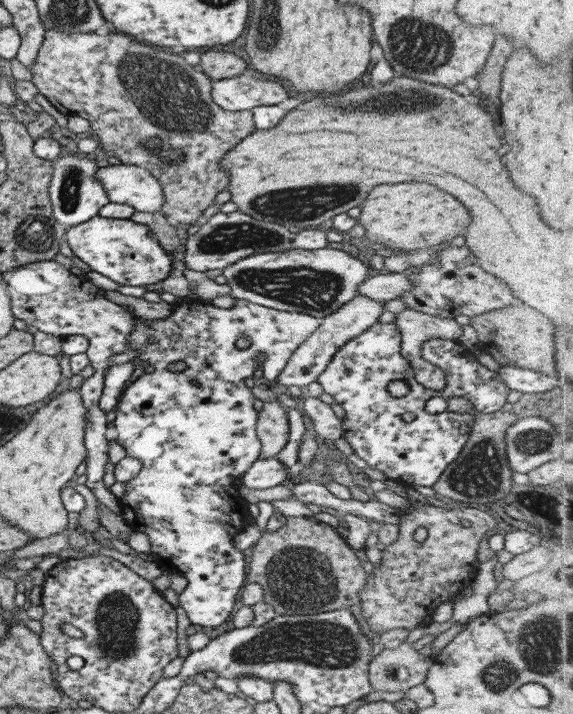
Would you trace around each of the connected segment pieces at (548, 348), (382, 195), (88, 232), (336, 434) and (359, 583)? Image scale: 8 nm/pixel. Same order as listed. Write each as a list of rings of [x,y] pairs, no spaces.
[[[519,302],[473,316],[471,325],[475,328],[479,340],[478,349],[489,353],[502,367],[518,366],[518,368],[536,370],[536,372],[550,376],[556,372],[554,326],[540,312],[536,312],[524,304]]]
[[[426,182],[376,186],[359,207],[361,214],[357,222],[362,224],[366,236],[390,249],[409,251],[440,245],[456,236],[464,236],[470,224],[468,210],[456,198]]]
[[[94,218],[68,228],[65,240],[74,255],[94,272],[100,272],[126,286],[146,286],[169,277],[172,270],[172,259],[158,242],[148,226],[130,219]]]
[[[308,397],[304,400],[305,413],[311,418],[314,430],[320,438],[324,438],[328,446],[341,437],[341,420],[336,417],[330,404],[324,403],[318,397]]]
[[[288,517],[287,523],[279,530],[268,530],[263,533],[263,537],[256,542],[256,546],[252,546],[252,554],[248,554],[248,574],[246,576],[246,583],[256,583],[264,589],[263,600],[268,603],[277,612],[278,615],[302,615],[302,614],[318,614],[348,608],[353,604],[360,602],[360,590],[364,590],[366,582],[368,582],[368,574],[362,568],[361,561],[353,552],[352,547],[346,543],[336,528],[316,521],[312,517]]]

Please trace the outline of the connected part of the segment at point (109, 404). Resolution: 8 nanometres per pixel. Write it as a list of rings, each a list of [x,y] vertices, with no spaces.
[[[128,361],[123,364],[114,363],[113,365],[110,365],[110,368],[106,369],[103,378],[103,393],[98,401],[100,410],[107,413],[117,406],[119,403],[118,395],[120,394],[120,390],[122,390],[122,387],[124,386],[124,382],[132,376],[135,368],[135,364]]]

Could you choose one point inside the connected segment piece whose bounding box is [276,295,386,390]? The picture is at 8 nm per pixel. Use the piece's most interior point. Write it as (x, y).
(306, 363)

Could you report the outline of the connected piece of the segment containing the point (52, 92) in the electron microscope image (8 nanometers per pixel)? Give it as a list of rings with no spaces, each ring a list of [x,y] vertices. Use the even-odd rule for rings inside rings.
[[[45,31],[44,41],[38,52],[38,56],[36,56],[36,62],[34,62],[34,66],[32,66],[31,75],[31,81],[38,89],[40,95],[46,97],[46,99],[52,103],[52,106],[60,110],[62,114],[65,114],[67,117],[72,115],[80,116],[80,118],[86,118],[86,120],[90,122],[90,134],[93,134],[94,138],[102,143],[103,150],[112,150],[112,152],[115,152],[115,162],[144,168],[146,171],[150,172],[150,175],[157,178],[157,181],[161,184],[163,197],[165,198],[160,211],[164,216],[171,219],[175,225],[194,225],[196,220],[202,216],[202,212],[204,212],[210,204],[213,204],[216,194],[222,192],[222,190],[226,190],[227,184],[229,183],[228,173],[220,167],[222,160],[224,160],[224,154],[233,146],[236,146],[236,143],[242,142],[242,138],[246,138],[257,129],[253,121],[251,110],[232,112],[218,107],[218,105],[212,101],[211,84],[213,81],[207,74],[198,70],[197,67],[194,68],[186,64],[180,56],[168,54],[168,52],[158,50],[158,48],[154,48],[154,46],[140,44],[140,42],[132,40],[130,36],[122,36],[122,34],[98,36],[98,34],[95,33],[72,32],[72,34],[68,34],[68,32]]]

